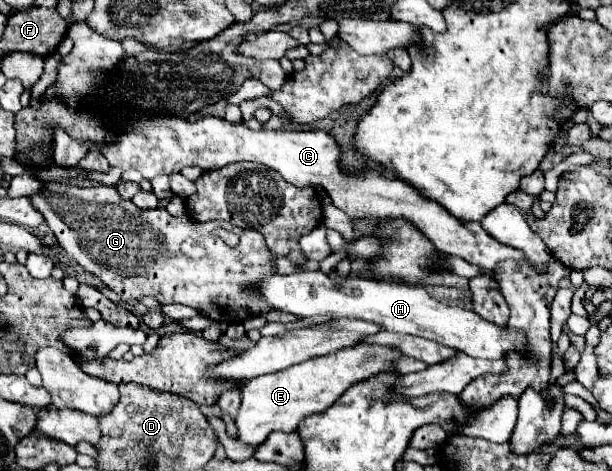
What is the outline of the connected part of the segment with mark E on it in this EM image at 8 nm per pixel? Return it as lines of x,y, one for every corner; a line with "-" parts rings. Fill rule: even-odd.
357,343
353,347
313,357
303,363
297,363
289,369
277,371
273,375
263,375
251,379
241,385
241,407
235,415
237,435
235,441
243,445
257,447
261,445
269,433
285,431
291,433
297,429
297,423
305,419
305,415
325,411
331,407
341,391
349,387
349,383
357,383
357,379
367,379
369,375
377,375
377,371
395,371
391,361
401,353
389,351
389,347
373,347
371,343

